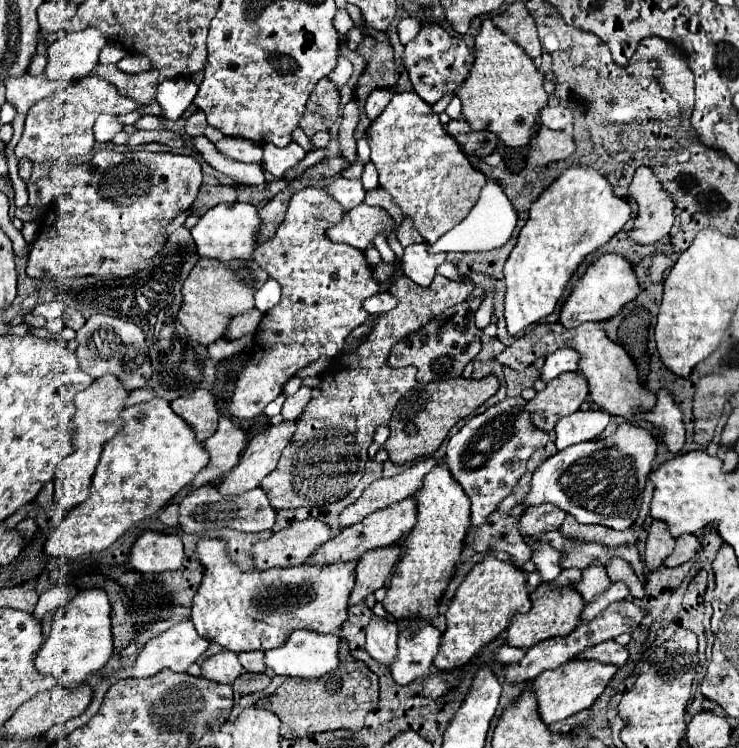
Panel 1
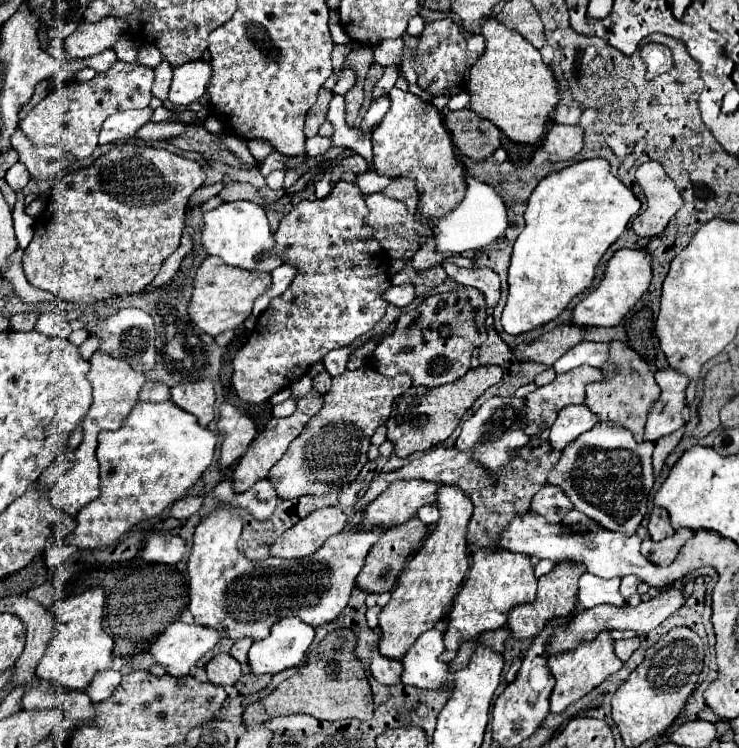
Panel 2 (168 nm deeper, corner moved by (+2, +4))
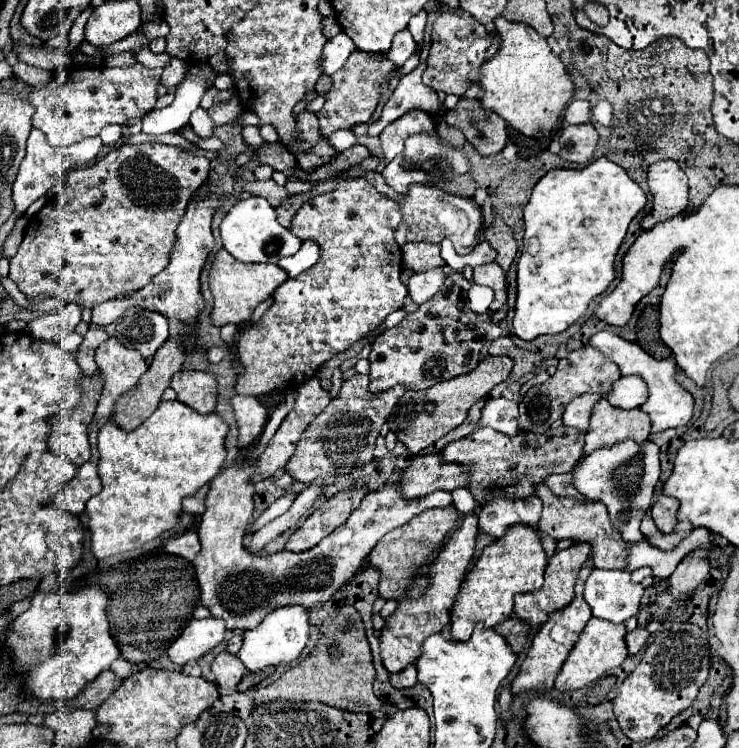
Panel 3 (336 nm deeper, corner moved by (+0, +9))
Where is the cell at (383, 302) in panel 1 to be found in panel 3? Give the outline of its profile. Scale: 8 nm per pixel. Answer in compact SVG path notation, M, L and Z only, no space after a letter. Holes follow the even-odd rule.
M437 269L437 271L429 271L429 273L417 273L409 279L407 283L407 291L409 291L409 297L415 301L415 303L425 303L429 301L437 289L441 287L441 283L445 281L445 273L443 269Z

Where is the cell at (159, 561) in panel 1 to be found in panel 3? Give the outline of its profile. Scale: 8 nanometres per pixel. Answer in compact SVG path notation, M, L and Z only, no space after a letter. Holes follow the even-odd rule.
M187 531L175 539L169 539L165 543L165 553L171 553L171 555L177 555L177 557L183 557L187 561L193 561L195 555L199 553L201 545L199 545L199 537L195 531Z

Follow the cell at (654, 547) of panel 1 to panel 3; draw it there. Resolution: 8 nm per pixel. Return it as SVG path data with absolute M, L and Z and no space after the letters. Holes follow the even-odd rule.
M659 495L651 507L651 517L653 517L659 531L671 533L677 525L677 519L675 519L677 517L677 499Z

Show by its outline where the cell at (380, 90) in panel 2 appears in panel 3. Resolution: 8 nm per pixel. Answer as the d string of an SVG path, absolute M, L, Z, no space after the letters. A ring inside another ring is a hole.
M399 31L393 39L393 47L387 51L389 61L395 67L403 67L403 63L417 51L417 43L413 41L413 37L409 35L409 31Z

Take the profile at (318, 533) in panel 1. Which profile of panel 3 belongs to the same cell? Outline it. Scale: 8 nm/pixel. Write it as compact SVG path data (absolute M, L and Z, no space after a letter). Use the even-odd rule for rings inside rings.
M355 487L333 495L319 509L315 509L315 513L309 515L299 529L291 533L289 541L285 543L285 549L299 553L317 545L323 537L327 537L333 529L337 529L349 519L349 515L359 507L365 493L365 487Z

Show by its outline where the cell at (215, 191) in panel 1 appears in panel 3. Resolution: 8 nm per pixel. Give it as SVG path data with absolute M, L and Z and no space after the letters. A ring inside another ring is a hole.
M273 179L267 181L251 181L243 185L243 191L249 195L259 195L265 197L273 207L277 207L289 193L285 191L285 187L279 187Z

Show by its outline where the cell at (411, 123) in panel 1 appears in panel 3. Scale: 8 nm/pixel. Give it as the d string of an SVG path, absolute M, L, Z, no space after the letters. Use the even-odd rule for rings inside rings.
M411 109L407 111L403 117L395 119L393 123L389 123L383 133L379 135L381 139L381 147L383 147L383 161L389 163L393 161L397 155L401 155L403 151L403 143L417 133L427 133L433 135L435 133L435 121L429 113L421 111L421 109Z

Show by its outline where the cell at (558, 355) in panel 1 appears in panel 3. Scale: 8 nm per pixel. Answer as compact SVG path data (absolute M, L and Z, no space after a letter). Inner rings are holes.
M599 331L597 335L593 335L589 339L589 345L595 347L597 351L601 351L605 357L609 357L613 363L617 363L621 375L639 375L647 383L649 397L641 405L641 411L649 413L649 417L651 417L651 433L659 433L659 431L665 431L671 427L675 429L675 427L687 425L687 421L693 417L693 403L695 401L693 401L691 393L677 383L677 379L675 379L677 365L675 365L673 357L655 359L649 353L645 353L637 343L625 341L611 331Z

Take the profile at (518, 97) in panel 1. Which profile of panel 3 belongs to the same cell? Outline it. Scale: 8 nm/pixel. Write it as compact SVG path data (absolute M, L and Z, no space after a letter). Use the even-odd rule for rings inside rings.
M495 19L501 39L499 51L481 65L481 107L497 113L513 129L527 137L549 137L573 97L573 83L563 61L551 53L545 37L525 23Z

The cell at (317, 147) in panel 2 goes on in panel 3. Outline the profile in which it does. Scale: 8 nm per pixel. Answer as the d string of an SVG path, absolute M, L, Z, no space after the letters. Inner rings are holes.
M341 129L341 131L335 131L333 135L329 135L329 137L327 137L327 143L329 143L335 151L345 151L345 149L349 149L351 145L355 145L357 139L355 139L355 135L353 135L351 131Z

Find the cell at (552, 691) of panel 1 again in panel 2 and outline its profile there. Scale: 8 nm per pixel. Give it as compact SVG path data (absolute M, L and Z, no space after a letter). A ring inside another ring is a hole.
M601 632L595 640L583 642L577 648L567 650L563 654L553 654L549 658L549 668L551 668L551 674L555 676L557 684L555 684L555 690L551 694L551 712L563 712L569 704L573 704L579 698L583 698L585 694L589 694L605 678L615 674L621 666L623 666L623 662L615 656L613 638L609 636L609 632Z

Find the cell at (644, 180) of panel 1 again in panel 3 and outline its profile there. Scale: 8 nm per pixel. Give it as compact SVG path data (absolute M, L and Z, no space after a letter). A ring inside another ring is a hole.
M673 159L649 165L647 183L653 193L653 209L641 221L643 229L681 215L687 207L687 177Z

